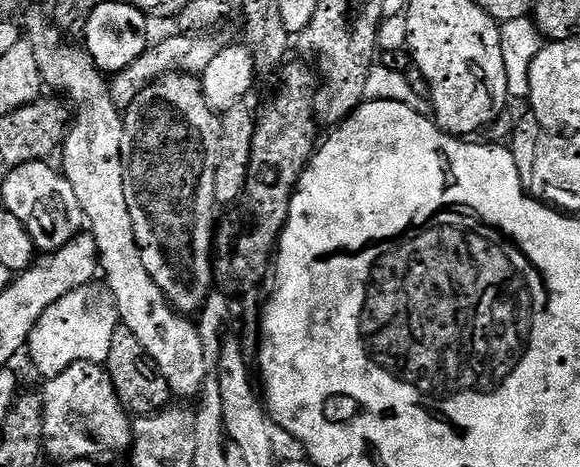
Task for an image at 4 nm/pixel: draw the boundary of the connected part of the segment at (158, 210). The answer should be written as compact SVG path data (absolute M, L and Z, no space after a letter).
M164 73L159 79L155 79L139 95L135 95L133 102L124 110L123 120L123 167L125 168L125 186L123 195L127 199L127 211L131 211L131 223L135 227L135 239L143 259L143 267L147 267L147 275L155 279L155 283L163 291L163 295L169 300L169 304L179 313L193 315L204 305L215 285L215 225L213 229L213 209L218 208L215 195L215 171L219 167L219 155L221 154L221 119L218 110L212 109L207 103L205 93L201 89L200 80L192 73Z

